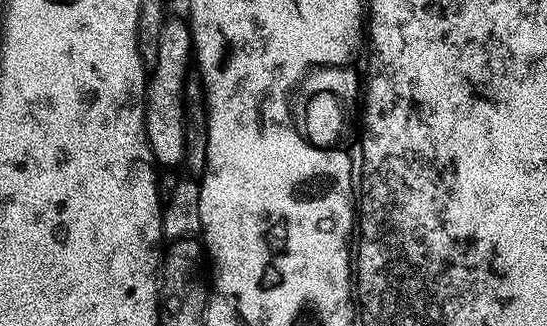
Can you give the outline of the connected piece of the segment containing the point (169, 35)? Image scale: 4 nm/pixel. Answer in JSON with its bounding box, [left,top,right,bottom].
[147,16,193,167]

